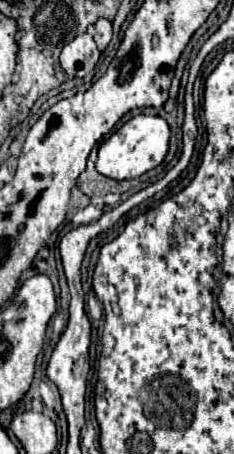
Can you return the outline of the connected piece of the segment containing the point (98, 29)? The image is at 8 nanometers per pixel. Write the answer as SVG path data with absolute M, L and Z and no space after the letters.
M101 18L95 22L93 26L93 40L97 44L97 48L103 52L107 48L107 44L111 42L111 34L113 34L113 28L111 28L111 22Z

